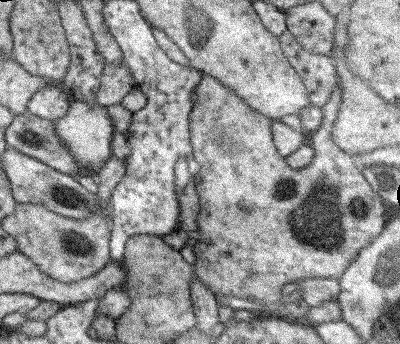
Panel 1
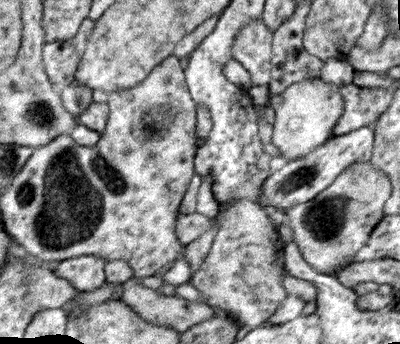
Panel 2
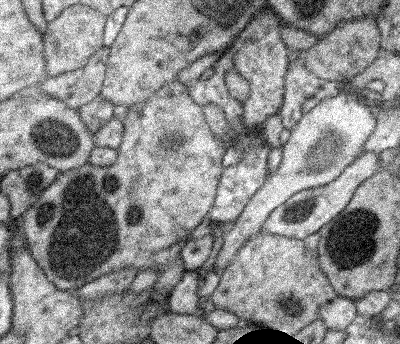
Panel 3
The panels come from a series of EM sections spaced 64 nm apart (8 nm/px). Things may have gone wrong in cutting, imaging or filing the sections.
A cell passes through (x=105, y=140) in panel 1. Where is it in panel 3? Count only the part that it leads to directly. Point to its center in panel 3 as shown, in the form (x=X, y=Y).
(x=329, y=136)

